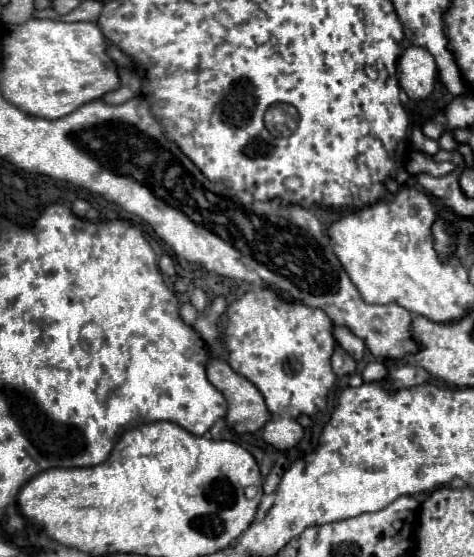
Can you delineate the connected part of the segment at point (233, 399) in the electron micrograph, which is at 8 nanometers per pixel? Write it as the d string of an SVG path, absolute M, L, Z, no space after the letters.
M211 356L207 362L207 378L209 382L225 396L227 400L227 424L243 434L255 432L271 420L271 412L265 406L259 390L243 376L235 374L231 366L219 358Z

